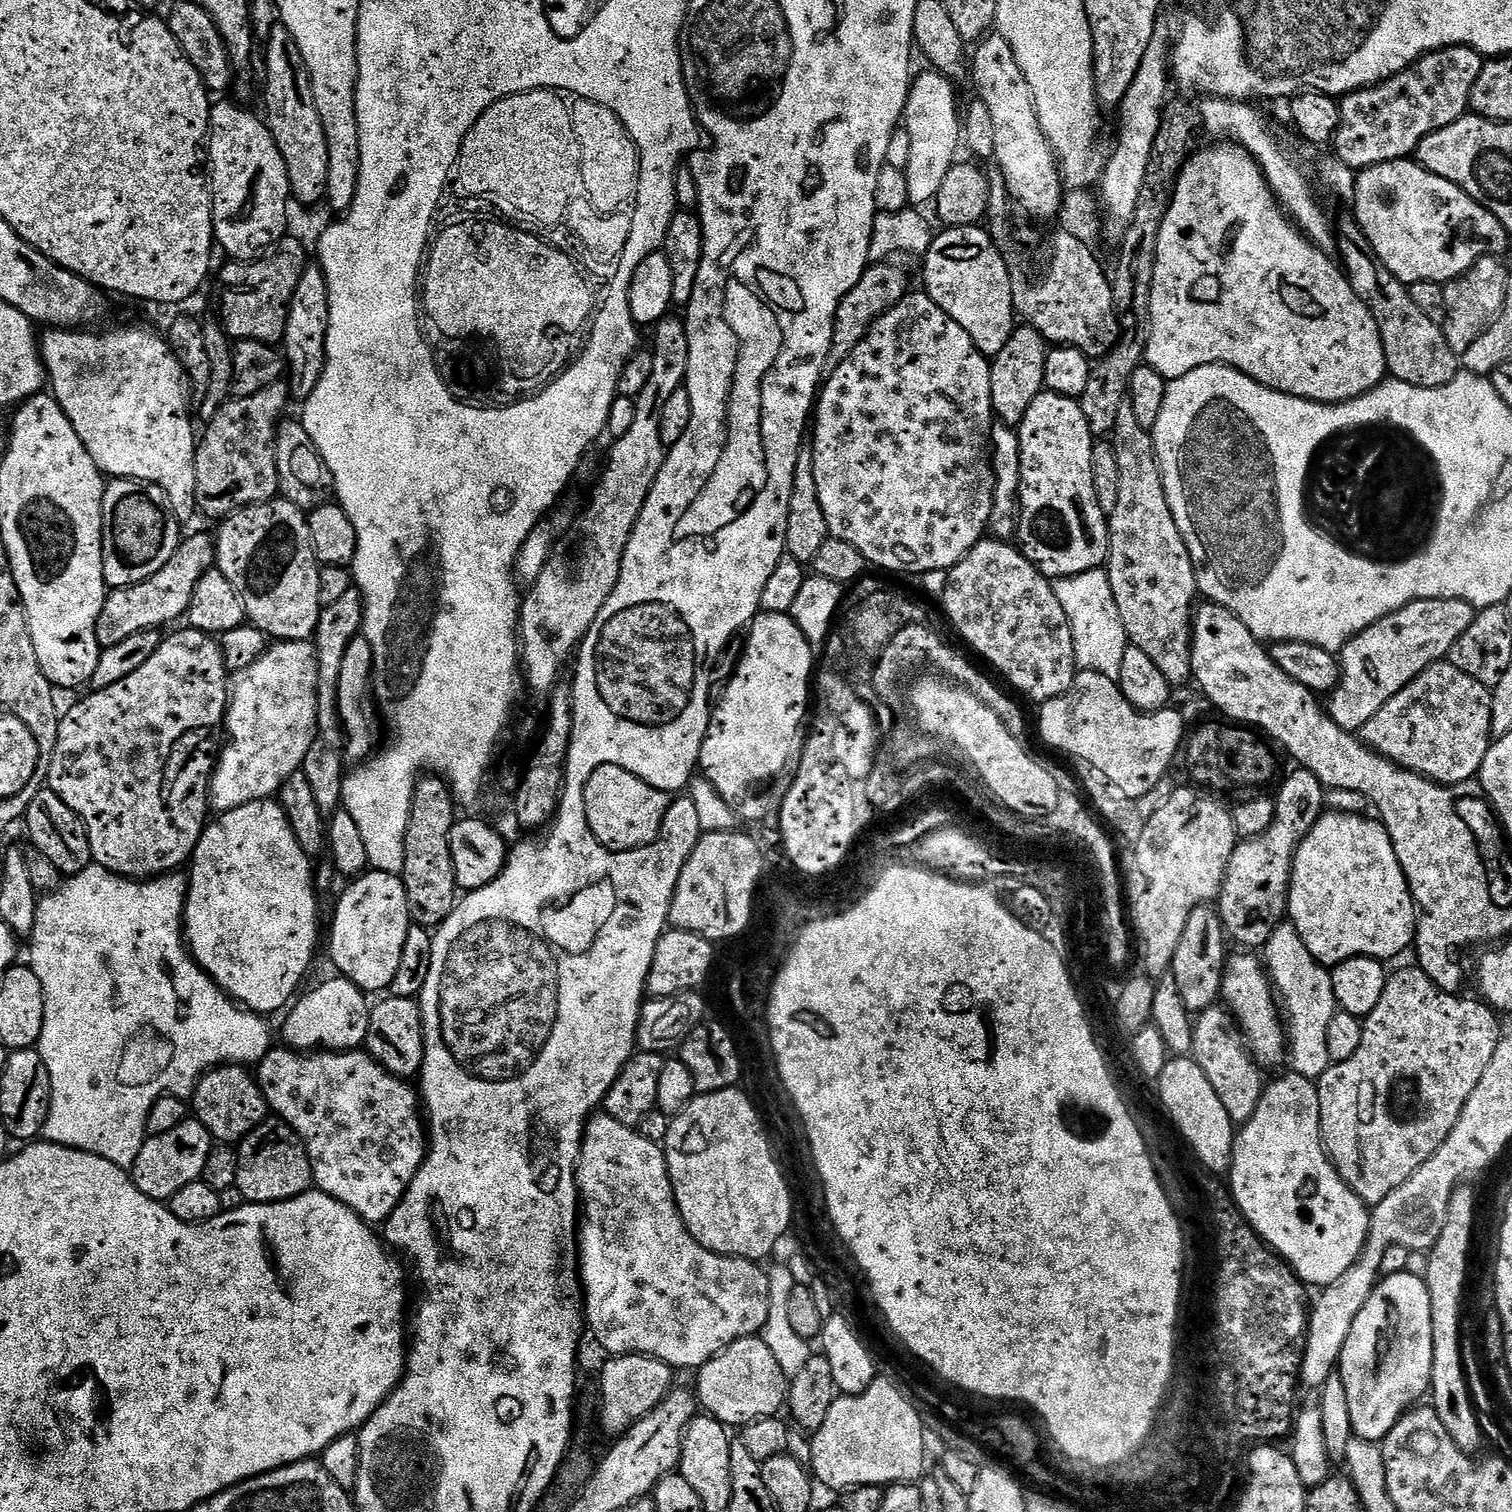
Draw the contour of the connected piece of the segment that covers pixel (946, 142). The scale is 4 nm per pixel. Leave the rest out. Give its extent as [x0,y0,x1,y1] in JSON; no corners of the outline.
[902,70,962,205]

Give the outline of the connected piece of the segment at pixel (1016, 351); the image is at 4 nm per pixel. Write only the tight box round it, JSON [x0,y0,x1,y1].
[990,326,1050,426]

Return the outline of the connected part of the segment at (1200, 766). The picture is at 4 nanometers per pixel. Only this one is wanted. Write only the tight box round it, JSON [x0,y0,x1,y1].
[1186,722,1276,793]

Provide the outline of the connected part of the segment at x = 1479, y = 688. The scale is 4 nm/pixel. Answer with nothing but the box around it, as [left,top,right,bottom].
[1362,662,1494,786]

